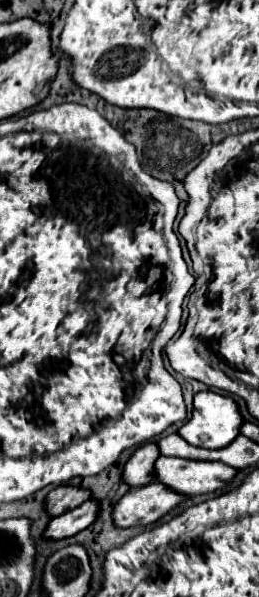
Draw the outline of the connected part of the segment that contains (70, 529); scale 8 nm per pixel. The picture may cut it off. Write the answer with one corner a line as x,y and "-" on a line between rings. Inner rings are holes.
89,499
83,505
67,511
59,517
53,517
45,531
45,537
49,537
49,539
71,537
71,535
87,529
97,519
97,515
99,515
99,501

